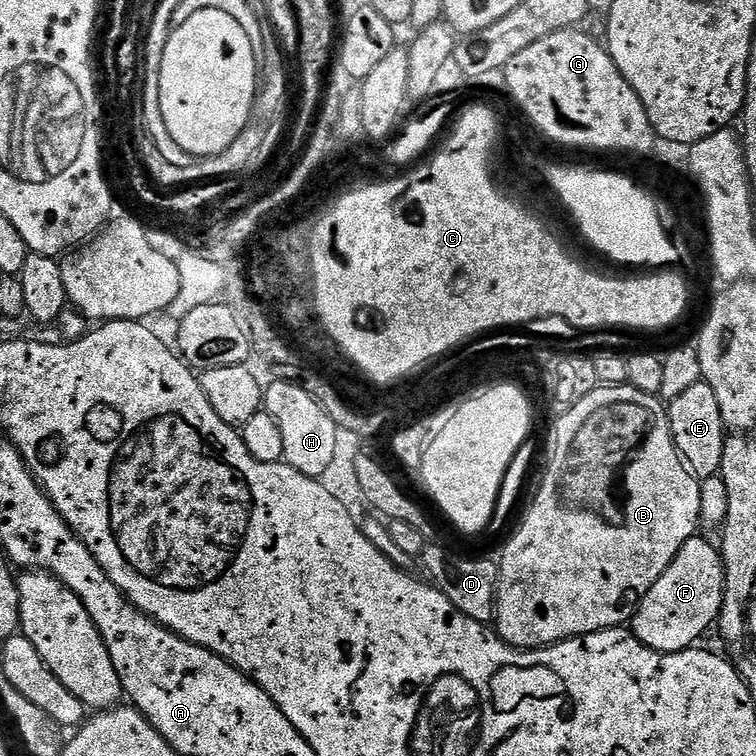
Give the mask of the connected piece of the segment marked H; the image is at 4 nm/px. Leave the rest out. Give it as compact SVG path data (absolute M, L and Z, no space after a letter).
M291 380L271 381L262 392L262 408L280 427L284 451L283 463L313 478L326 475L330 462L333 461L337 427L330 414L306 392L302 384Z

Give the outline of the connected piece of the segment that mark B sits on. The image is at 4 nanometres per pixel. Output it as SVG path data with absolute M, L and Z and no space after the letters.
M598 386L590 394L586 394L586 398L582 398L582 402L578 402L572 408L563 409L559 413L560 417L556 420L556 433L552 436L552 453L548 456L548 472L552 475L552 480L548 480L536 492L536 497L530 500L527 505L524 518L520 521L518 527L507 537L508 545L504 548L504 553L498 556L498 567L500 569L500 579L496 582L496 619L494 621L494 631L501 640L505 640L510 646L515 648L548 648L551 644L560 644L563 640L569 640L575 636L585 636L586 634L594 634L601 632L607 628L618 628L627 625L631 621L632 615L636 612L636 606L640 603L641 598L648 593L650 586L654 586L654 582L658 582L658 578L666 570L666 566L670 566L670 562L674 562L674 554L678 554L678 550L682 550L682 546L691 536L697 535L700 523L700 481L688 471L684 465L683 458L678 454L678 450L672 441L672 431L670 430L670 422L668 421L668 409L657 397L650 394L642 394L642 390L634 390L627 386Z

